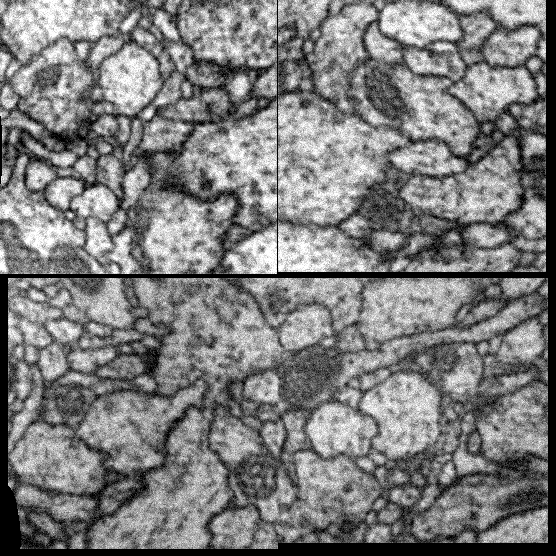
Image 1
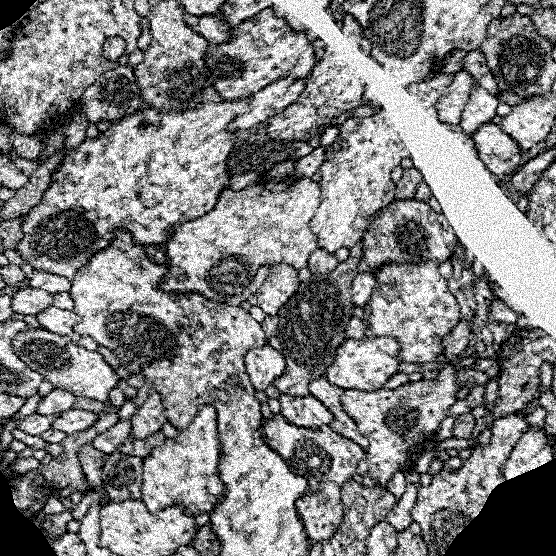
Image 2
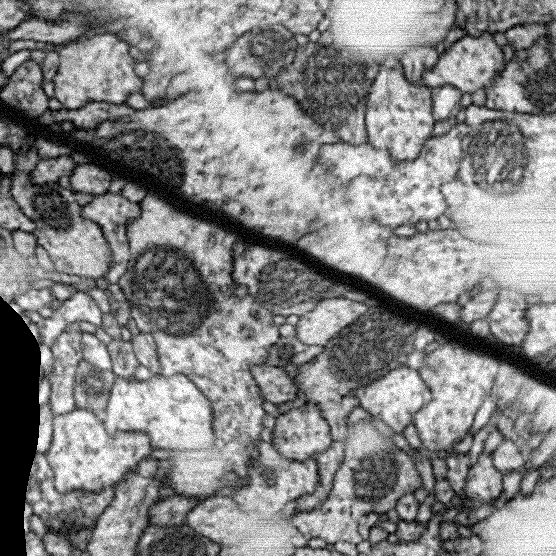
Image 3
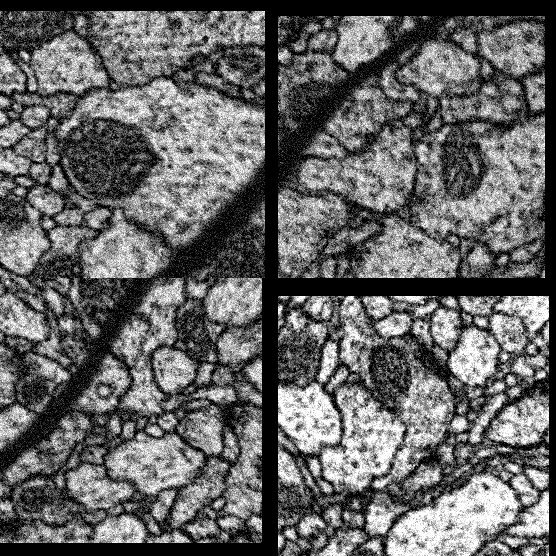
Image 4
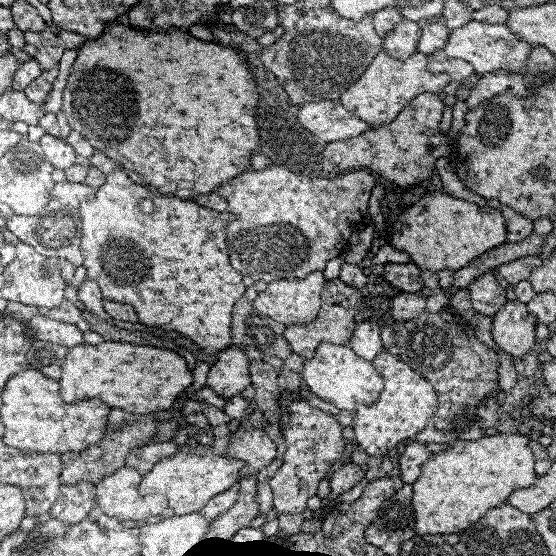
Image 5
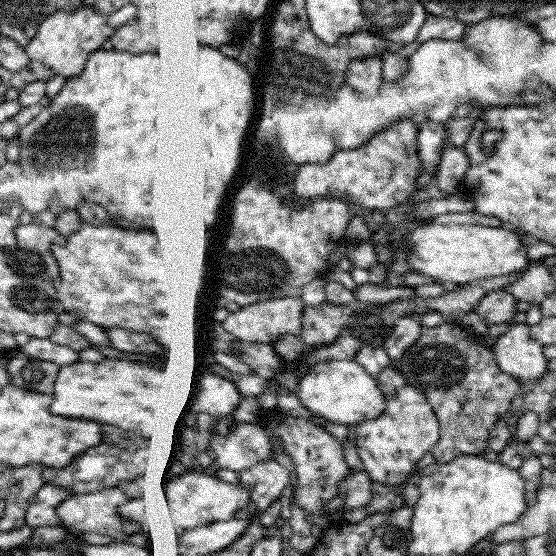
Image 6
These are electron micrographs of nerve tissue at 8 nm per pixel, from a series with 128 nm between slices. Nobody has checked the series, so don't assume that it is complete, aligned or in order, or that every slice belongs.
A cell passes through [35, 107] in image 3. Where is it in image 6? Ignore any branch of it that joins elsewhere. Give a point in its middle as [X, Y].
[13, 57]

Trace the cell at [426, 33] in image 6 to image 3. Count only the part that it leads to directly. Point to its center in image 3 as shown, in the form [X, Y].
[518, 38]

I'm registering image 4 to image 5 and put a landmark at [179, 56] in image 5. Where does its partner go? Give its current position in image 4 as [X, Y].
[169, 106]

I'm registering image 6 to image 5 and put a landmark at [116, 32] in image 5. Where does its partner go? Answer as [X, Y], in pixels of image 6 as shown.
[100, 65]

